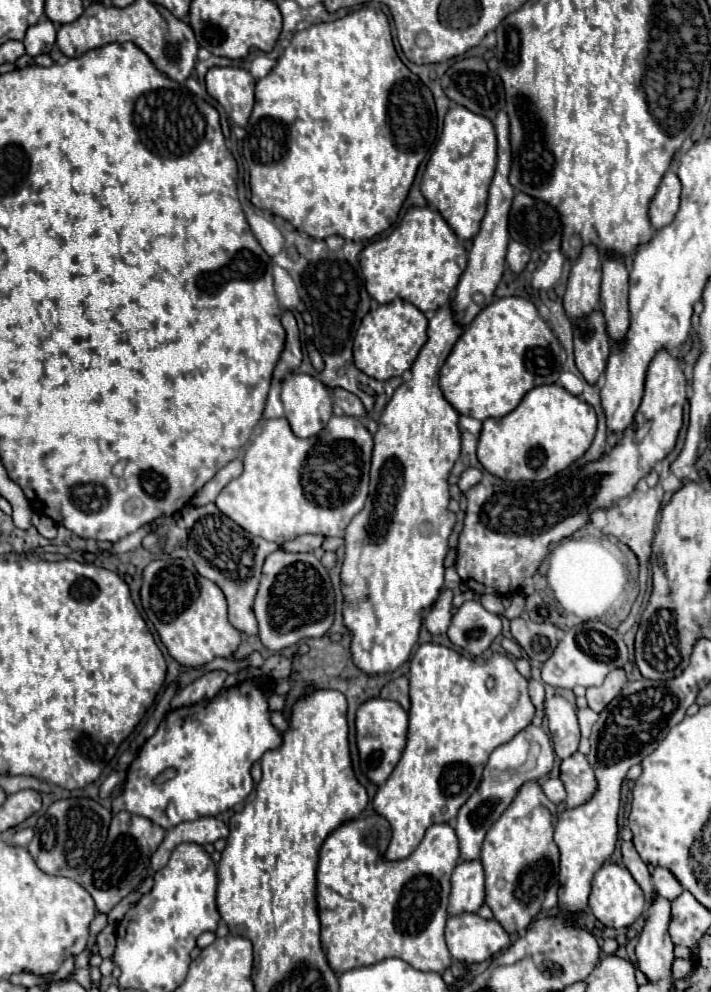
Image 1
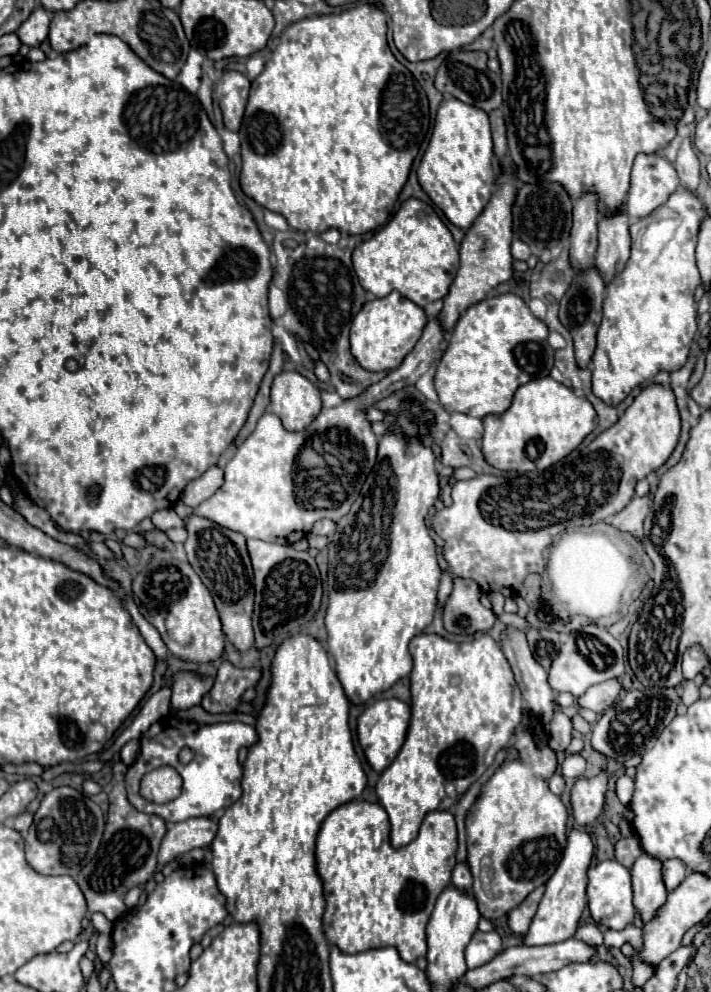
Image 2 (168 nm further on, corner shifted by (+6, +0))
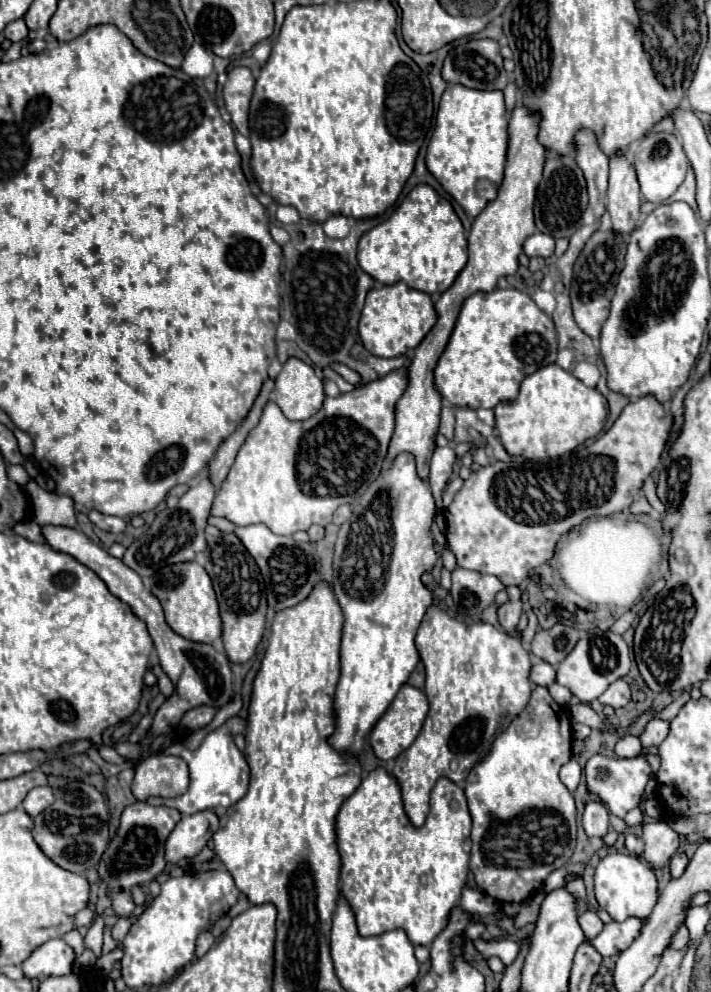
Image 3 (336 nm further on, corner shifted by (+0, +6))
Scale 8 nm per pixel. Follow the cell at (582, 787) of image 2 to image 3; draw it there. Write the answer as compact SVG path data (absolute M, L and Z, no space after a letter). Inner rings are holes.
M587 803L581 821L587 837L603 837L609 831L609 811L603 803Z

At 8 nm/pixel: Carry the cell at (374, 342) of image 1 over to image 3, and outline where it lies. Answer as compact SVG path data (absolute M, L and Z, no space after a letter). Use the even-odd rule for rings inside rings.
M397 281L397 285L385 285L381 289L371 289L367 293L359 321L359 335L369 353L377 357L399 357L413 351L431 331L435 321L437 313L431 297L423 291L411 289L403 281Z

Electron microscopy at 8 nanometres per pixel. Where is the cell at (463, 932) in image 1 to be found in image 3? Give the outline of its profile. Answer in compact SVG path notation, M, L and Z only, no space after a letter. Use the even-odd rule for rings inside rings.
M477 939L473 941L477 951L483 955L483 957L491 957L491 955L497 955L505 967L509 967L515 957L519 955L519 949L521 945L517 941L511 941L511 939L505 939L505 941L497 941L497 943L485 943L483 939Z

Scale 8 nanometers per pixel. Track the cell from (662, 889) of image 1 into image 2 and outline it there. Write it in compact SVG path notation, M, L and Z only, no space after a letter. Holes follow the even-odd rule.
M669 859L669 861L663 861L661 873L663 873L663 883L667 891L673 891L681 883L681 879L689 875L689 869L679 859Z

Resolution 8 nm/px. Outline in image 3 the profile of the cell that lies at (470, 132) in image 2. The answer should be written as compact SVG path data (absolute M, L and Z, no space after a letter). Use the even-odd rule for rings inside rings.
M449 85L441 97L435 131L427 145L427 169L471 217L477 217L497 197L507 161L507 123L507 109L499 89L479 91Z

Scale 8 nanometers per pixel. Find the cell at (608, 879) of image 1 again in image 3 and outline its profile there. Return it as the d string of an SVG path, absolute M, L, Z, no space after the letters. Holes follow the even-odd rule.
M613 851L599 861L594 875L594 893L599 907L615 921L625 921L627 917L649 917L659 899L655 871L643 859L619 851Z

